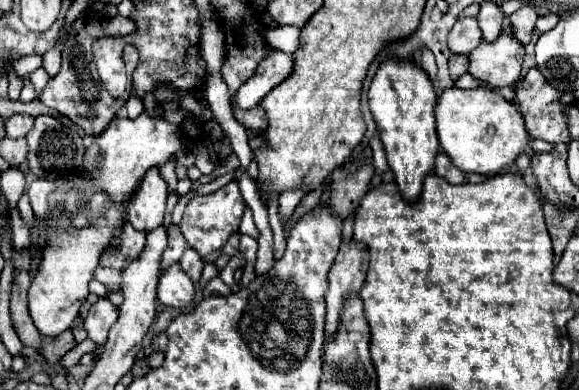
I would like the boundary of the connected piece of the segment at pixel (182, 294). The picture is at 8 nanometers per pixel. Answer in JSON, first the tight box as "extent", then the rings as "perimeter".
{"extent":[157,262,195,308],"perimeter":[[[175,262],[165,270],[159,278],[159,288],[157,288],[157,300],[163,306],[175,306],[183,308],[187,306],[195,296],[195,286],[189,276],[185,276],[185,270],[181,270],[181,264]]]}

